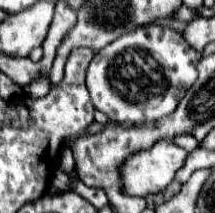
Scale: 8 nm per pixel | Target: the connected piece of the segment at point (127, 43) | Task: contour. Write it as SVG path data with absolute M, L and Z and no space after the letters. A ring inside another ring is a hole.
M155 23L137 27L97 51L91 59L87 69L91 103L111 121L131 125L167 117L177 109L187 89L195 83L199 59L199 53L189 47L179 31Z

